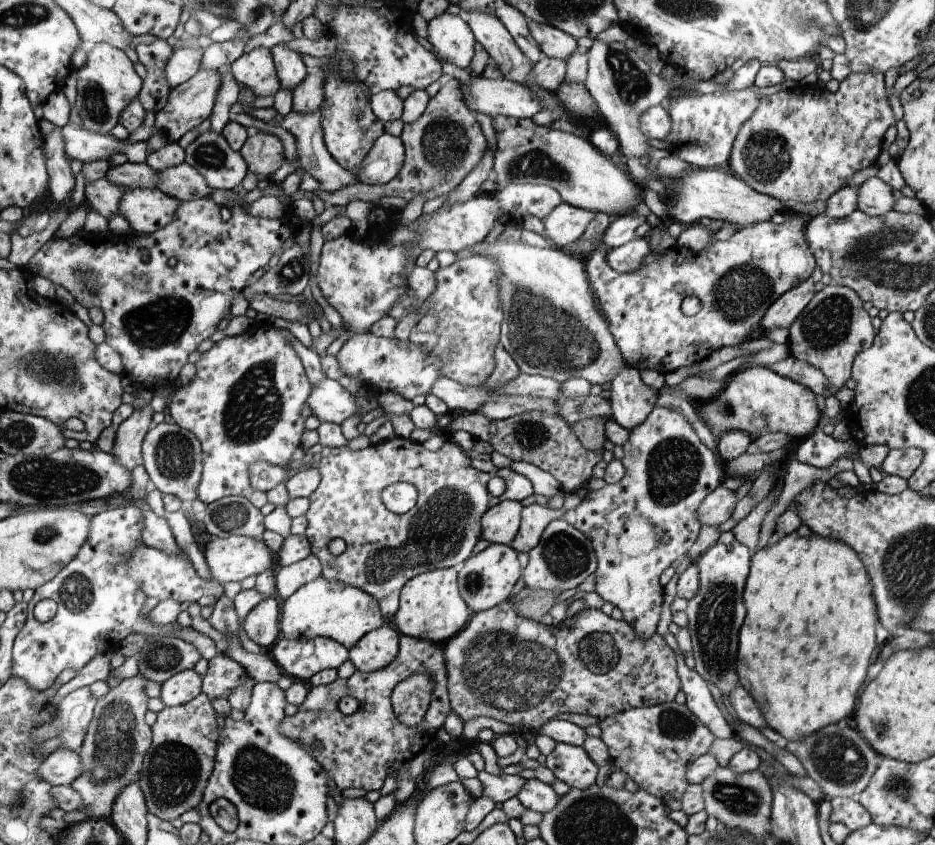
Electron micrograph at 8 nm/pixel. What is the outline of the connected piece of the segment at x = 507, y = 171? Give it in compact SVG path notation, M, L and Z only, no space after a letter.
M497 116L492 123L498 134L493 166L497 191L508 184L548 185L560 193L564 203L596 213L605 212L612 218L638 207L640 190L636 184L604 153L600 154L588 139L555 131L550 125L537 125L532 118Z

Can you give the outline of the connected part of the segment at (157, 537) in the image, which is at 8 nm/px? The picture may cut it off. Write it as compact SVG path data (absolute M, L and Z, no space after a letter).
M141 502L142 518L142 541L152 548L162 549L162 552L170 554L180 554L181 549L177 544L177 539L165 518L156 516L149 506Z

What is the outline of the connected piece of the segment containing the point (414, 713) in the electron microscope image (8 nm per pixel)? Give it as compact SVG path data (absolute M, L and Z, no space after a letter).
M428 672L412 674L410 678L397 684L392 694L392 703L394 712L402 724L414 728L424 720L424 714L432 700L434 686L434 676Z

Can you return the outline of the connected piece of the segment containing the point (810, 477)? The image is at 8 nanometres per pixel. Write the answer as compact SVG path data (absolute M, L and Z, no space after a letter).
M792 458L787 466L783 490L772 510L762 520L759 540L754 552L758 552L763 547L768 546L775 529L776 519L786 511L786 508L788 508L796 495L808 489L817 480L820 480L825 485L833 476L843 471L853 470L853 468L853 458L842 458L834 461L830 467L826 468L816 468L809 464L802 464Z

